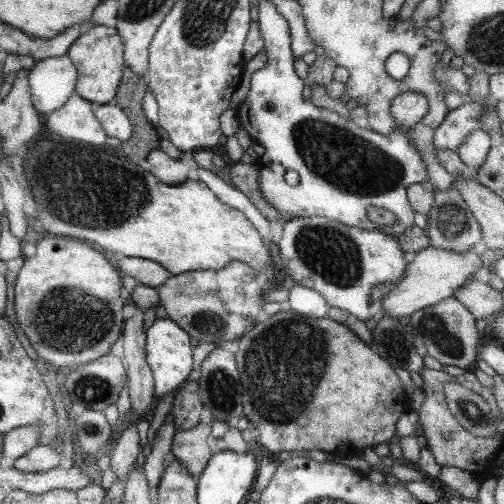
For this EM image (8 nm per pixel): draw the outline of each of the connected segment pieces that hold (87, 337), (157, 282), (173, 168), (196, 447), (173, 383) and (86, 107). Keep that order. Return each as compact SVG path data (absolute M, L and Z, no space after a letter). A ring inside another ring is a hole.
M43 238L36 243L36 251L31 257L24 257L22 267L18 271L14 285L14 311L16 314L16 322L24 332L25 336L31 344L31 348L35 350L38 358L42 358L45 362L51 363L53 366L57 366L60 373L64 373L69 369L94 361L96 358L102 357L109 352L109 346L117 340L119 332L121 332L121 326L123 326L123 318L121 318L121 282L119 282L119 274L117 270L95 250L91 250L89 246L81 244L81 242L75 242L75 240L67 240L67 238Z
M129 256L121 258L119 270L121 273L133 277L137 283L154 289L162 285L171 275L168 270L159 266L159 263Z
M158 149L151 150L147 154L146 161L149 164L151 174L154 174L155 178L160 179L167 186L175 186L187 180L189 170L198 168L193 161L193 153L191 151L183 152L177 160L173 160Z
M198 422L193 428L176 430L172 438L170 457L174 456L181 465L196 476L206 468L211 458L211 450L207 446L207 436L211 427Z
M166 316L162 319L156 318L146 328L145 334L146 363L152 372L155 398L160 399L163 394L177 389L191 372L191 342L189 342L189 334L185 334L172 319Z
M69 95L59 108L46 115L45 124L55 134L75 136L89 144L103 144L109 137L97 122L93 107L92 103L80 96Z

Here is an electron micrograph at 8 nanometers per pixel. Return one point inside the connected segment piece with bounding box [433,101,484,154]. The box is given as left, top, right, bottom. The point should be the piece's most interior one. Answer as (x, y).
(459, 122)

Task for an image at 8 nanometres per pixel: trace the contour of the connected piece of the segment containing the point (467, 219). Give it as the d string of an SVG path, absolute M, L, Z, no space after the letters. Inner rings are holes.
M452 182L447 190L434 189L433 191L433 202L426 214L425 227L429 246L458 253L472 249L482 237L480 226L461 198L455 183Z

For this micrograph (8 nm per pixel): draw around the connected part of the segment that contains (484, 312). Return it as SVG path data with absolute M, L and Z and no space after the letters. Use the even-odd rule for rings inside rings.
M482 276L468 280L459 290L455 290L453 298L463 305L476 320L487 319L502 309L502 298L497 290L489 287Z

